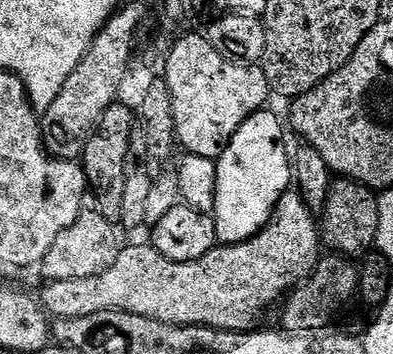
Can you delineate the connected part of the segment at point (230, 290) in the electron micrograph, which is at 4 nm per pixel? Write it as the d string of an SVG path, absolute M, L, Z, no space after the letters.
M290 190L279 198L269 223L243 242L221 244L195 262L175 262L171 258L163 258L163 254L159 254L159 250L155 250L149 242L133 244L130 248L122 247L115 262L107 266L103 274L95 274L95 278L71 278L71 282L48 281L44 285L46 288L39 292L39 300L46 313L58 321L78 320L87 318L87 314L115 311L139 314L143 318L155 318L155 322L168 324L194 324L200 328L252 332L260 325L257 323L261 315L273 303L276 305L315 271L322 256L323 241L314 209L310 208L300 192Z

